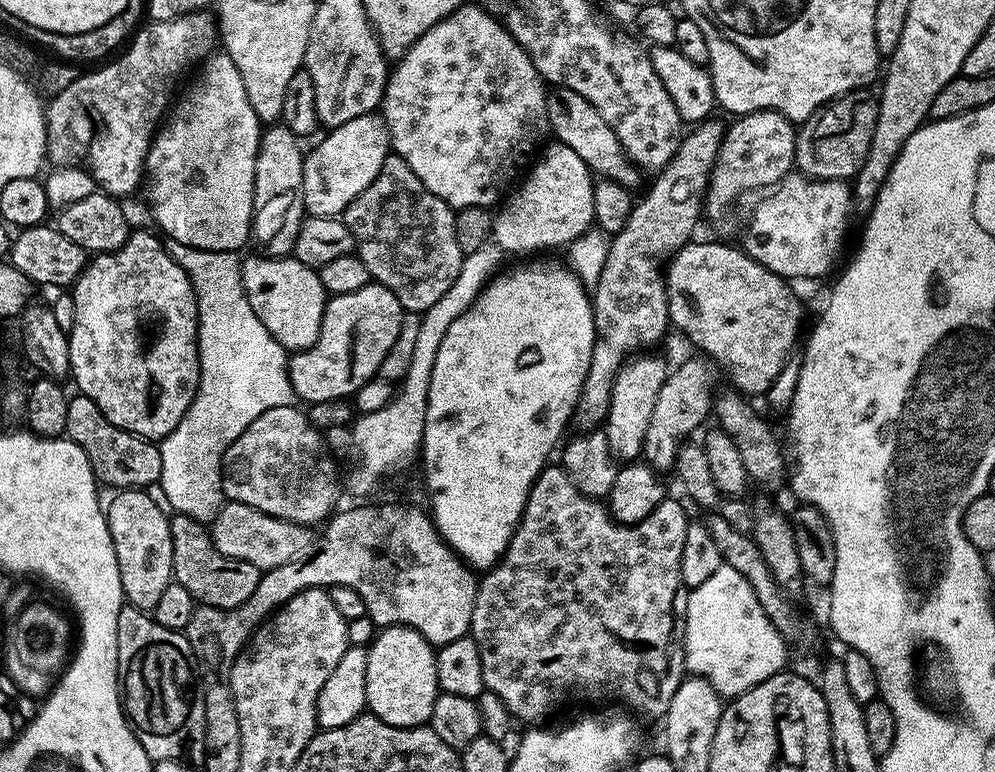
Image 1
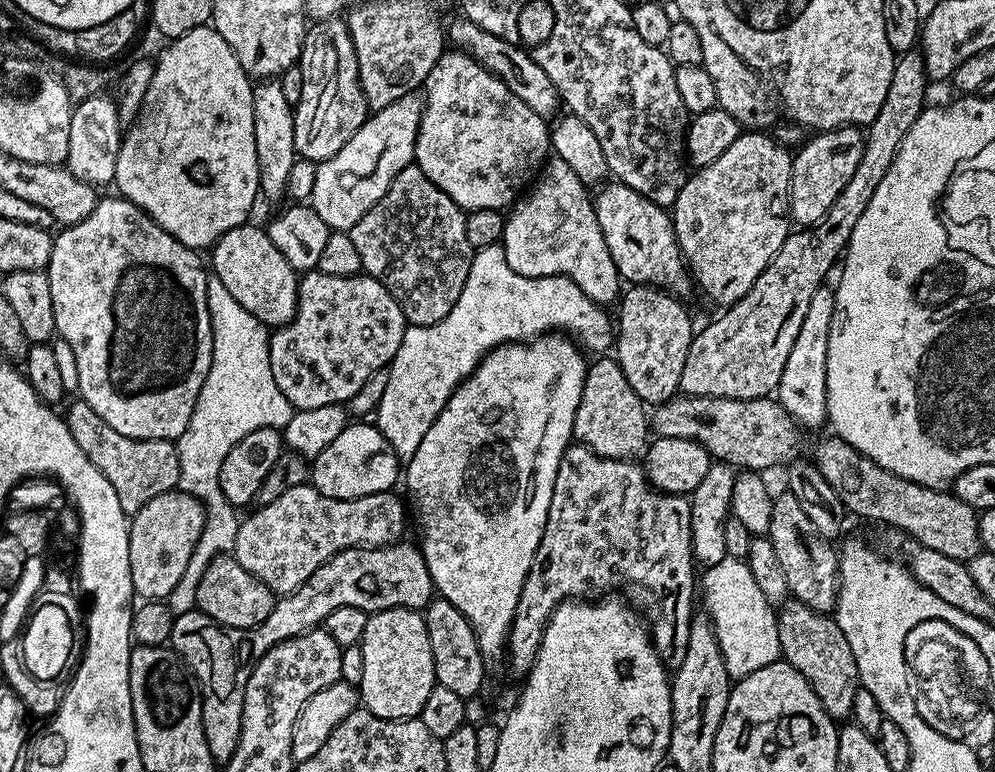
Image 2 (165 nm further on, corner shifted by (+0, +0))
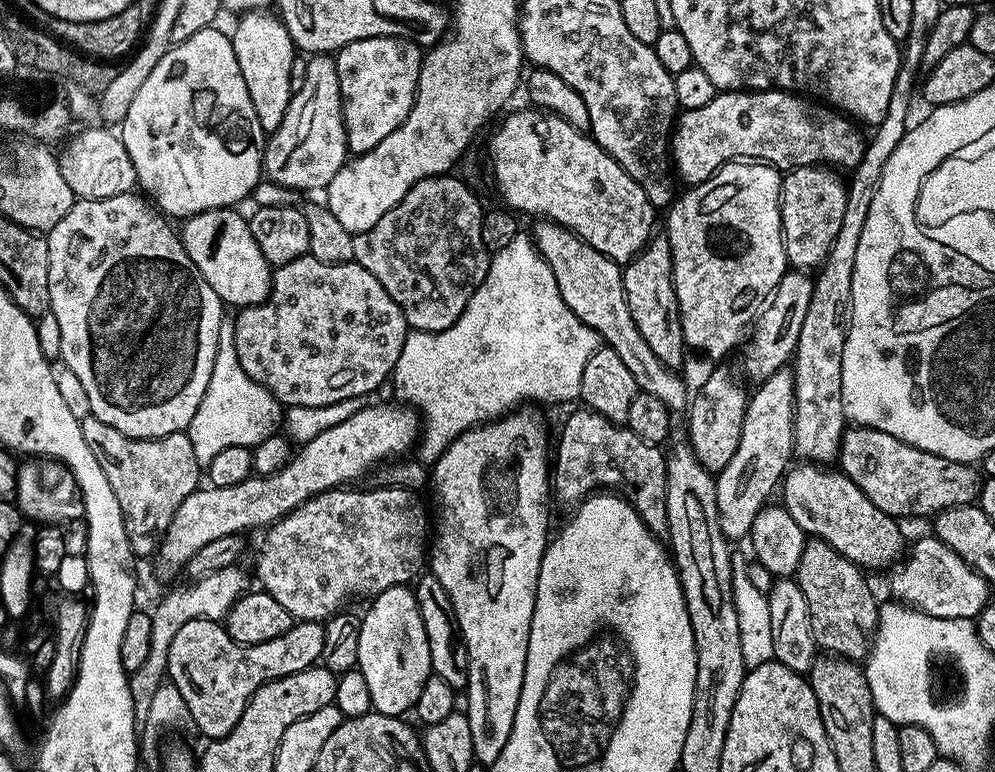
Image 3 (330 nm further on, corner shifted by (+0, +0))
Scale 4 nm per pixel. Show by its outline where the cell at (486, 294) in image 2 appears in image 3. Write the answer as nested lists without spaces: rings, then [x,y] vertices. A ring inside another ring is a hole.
[[[531,235],[517,236],[514,242],[502,246],[502,250],[489,259],[486,278],[478,290],[474,290],[470,302],[466,302],[466,310],[462,310],[454,326],[441,332],[412,330],[404,339],[390,385],[396,391],[395,399],[401,405],[415,408],[422,421],[422,435],[418,441],[420,463],[425,466],[435,464],[454,438],[479,424],[508,415],[517,406],[527,405],[524,404],[527,400],[536,404],[579,401],[582,370],[586,370],[590,354],[601,346],[600,335],[566,306],[558,282],[554,282],[554,270],[550,270],[540,257]]]

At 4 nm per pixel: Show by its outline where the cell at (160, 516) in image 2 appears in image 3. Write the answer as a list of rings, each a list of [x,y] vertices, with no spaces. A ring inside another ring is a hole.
[[[396,402],[391,403],[369,403],[362,410],[358,410],[358,414],[346,418],[346,422],[338,422],[338,426],[330,426],[330,430],[322,430],[322,434],[318,434],[318,438],[306,442],[289,459],[288,464],[273,476],[253,475],[252,479],[242,482],[238,486],[222,486],[221,488],[201,486],[197,488],[190,494],[190,498],[186,498],[186,502],[182,502],[182,506],[178,506],[170,526],[164,531],[158,545],[158,555],[155,557],[157,570],[164,576],[172,576],[179,568],[181,571],[188,565],[190,558],[194,558],[194,554],[198,554],[198,550],[202,550],[202,546],[207,546],[209,542],[214,542],[217,538],[248,534],[251,528],[267,529],[286,514],[290,514],[296,508],[301,508],[310,498],[328,492],[332,488],[351,485],[353,483],[351,480],[366,475],[368,471],[371,473],[377,466],[395,461],[397,458],[407,457],[411,453],[408,451],[411,448],[413,451],[417,447],[422,435],[422,421],[415,408],[401,406]]]

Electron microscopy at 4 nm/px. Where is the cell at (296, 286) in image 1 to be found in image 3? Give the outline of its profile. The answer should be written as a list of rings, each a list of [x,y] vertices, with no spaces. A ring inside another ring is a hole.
[[[235,207],[215,208],[187,217],[178,228],[181,243],[184,244],[190,262],[206,278],[210,290],[218,294],[221,304],[239,310],[261,304],[272,289],[273,265],[262,258],[254,234],[250,234],[245,213],[236,212]]]

